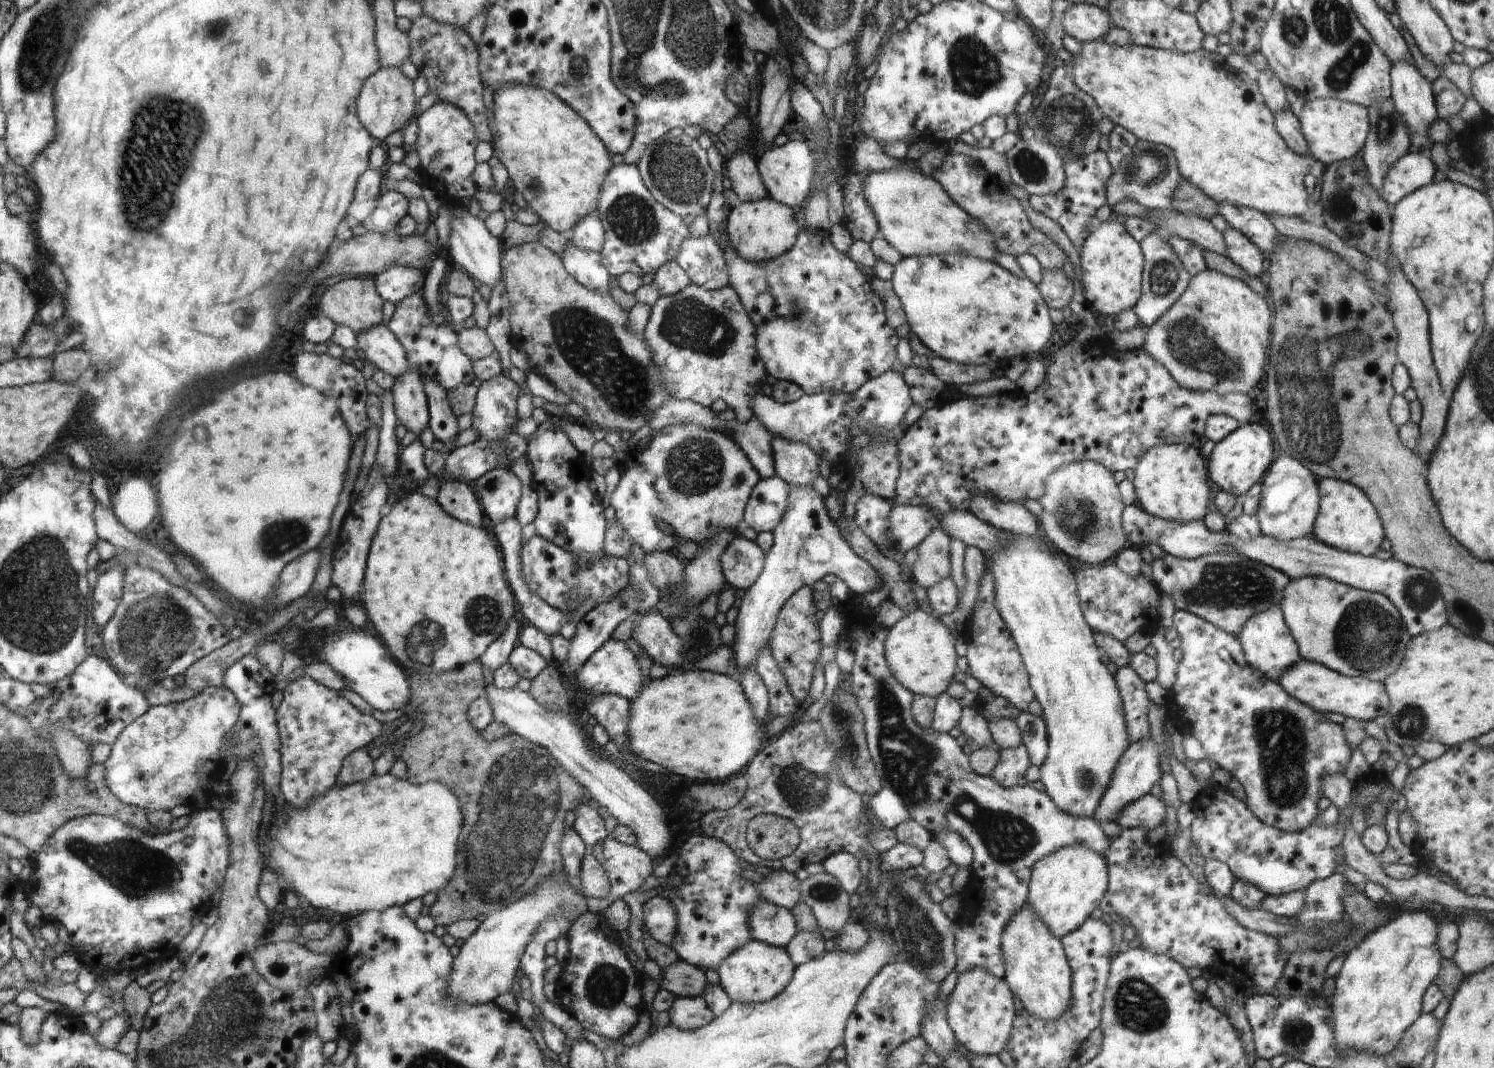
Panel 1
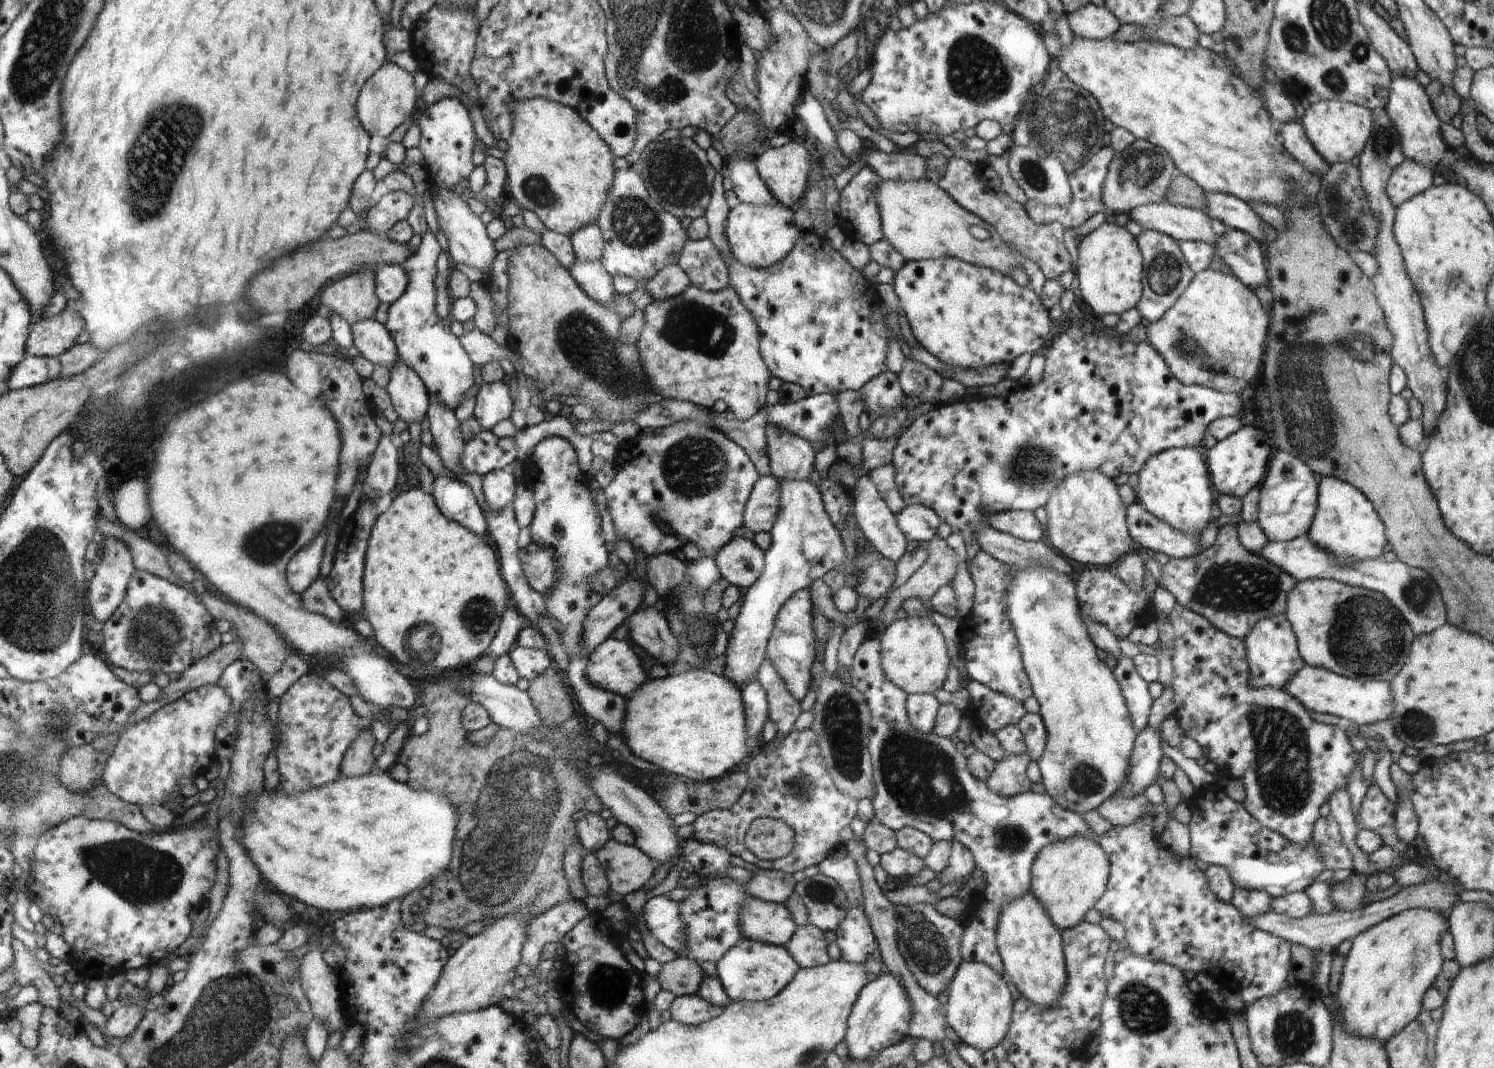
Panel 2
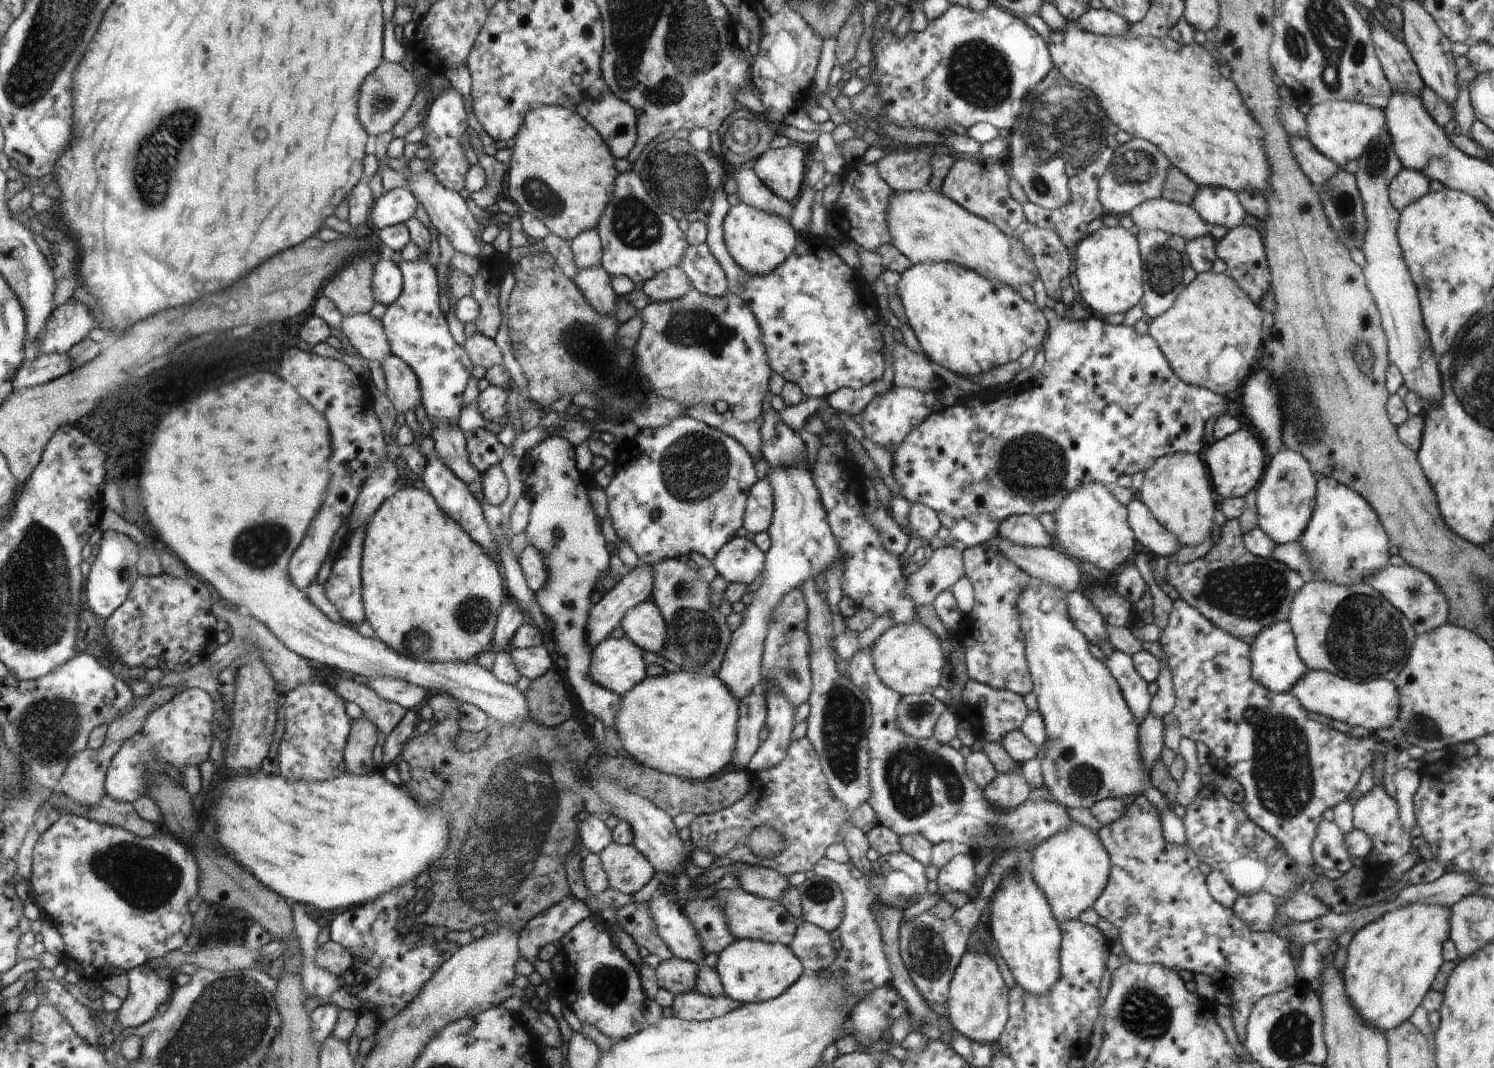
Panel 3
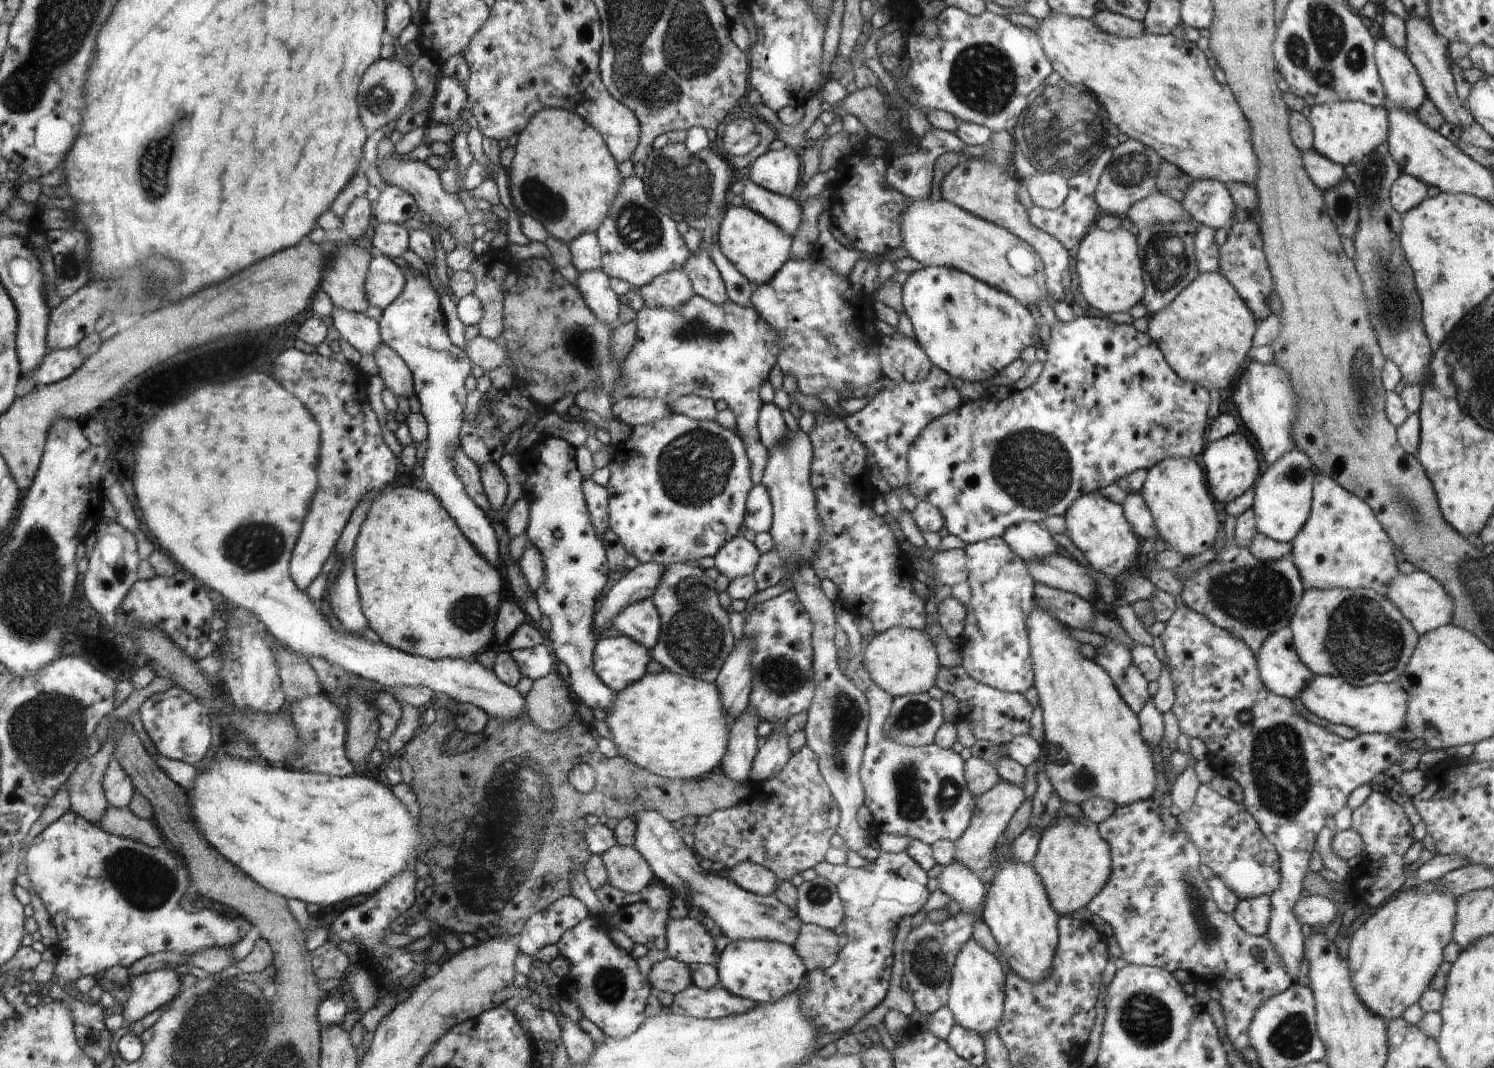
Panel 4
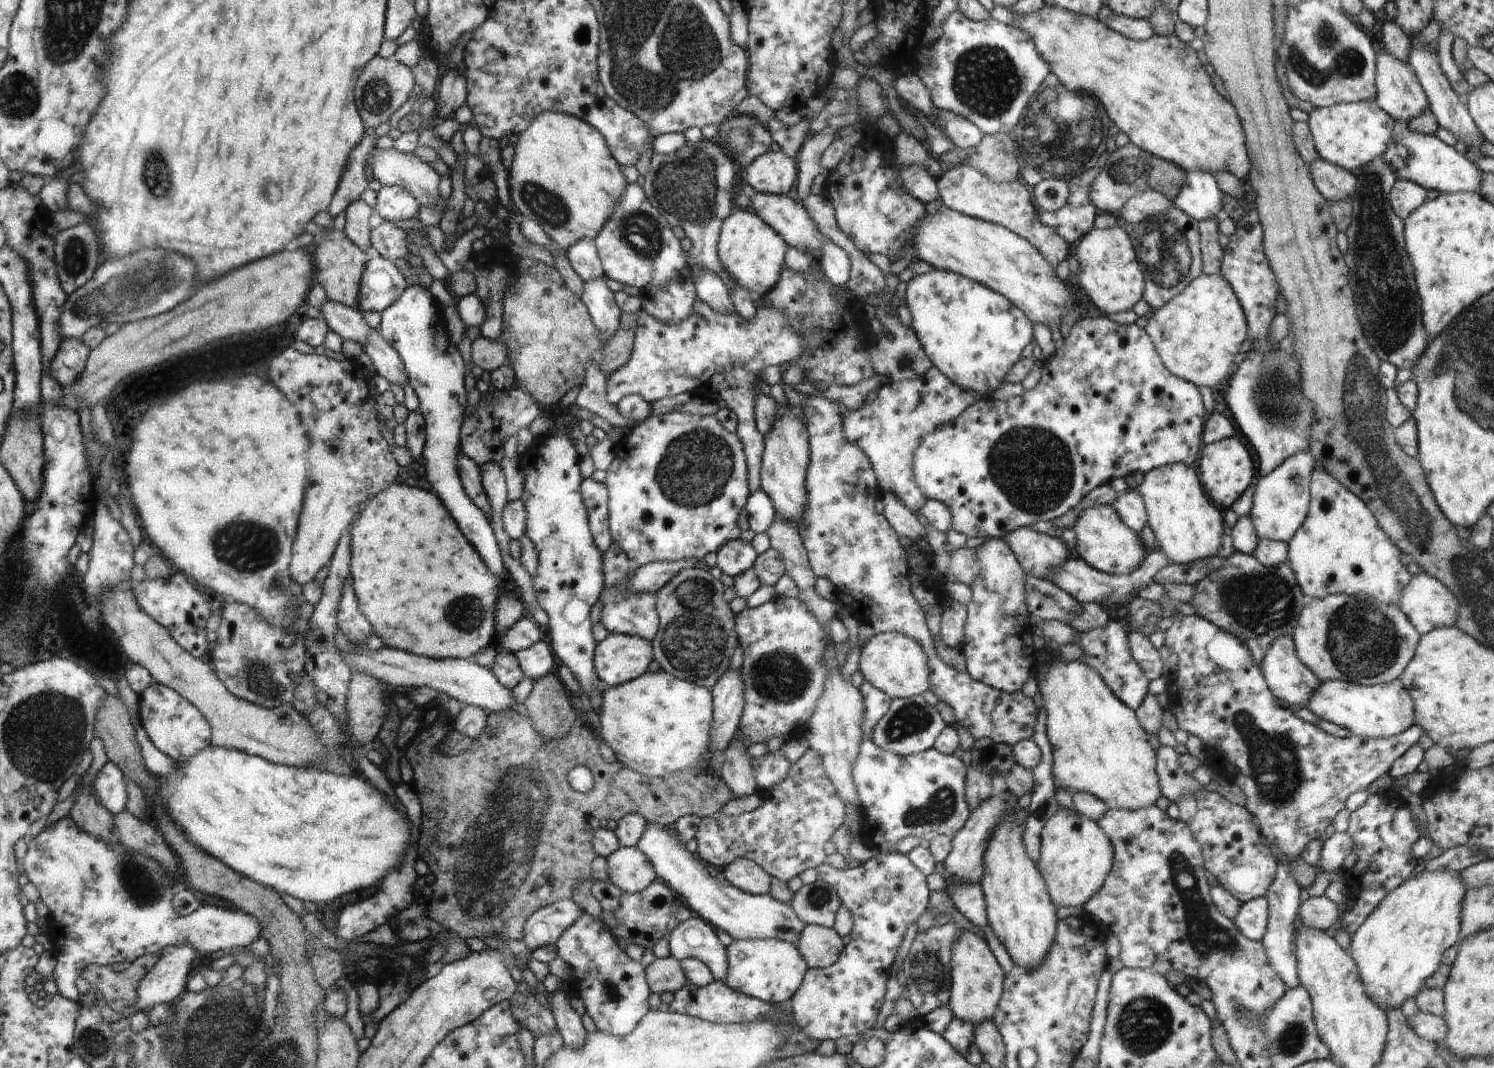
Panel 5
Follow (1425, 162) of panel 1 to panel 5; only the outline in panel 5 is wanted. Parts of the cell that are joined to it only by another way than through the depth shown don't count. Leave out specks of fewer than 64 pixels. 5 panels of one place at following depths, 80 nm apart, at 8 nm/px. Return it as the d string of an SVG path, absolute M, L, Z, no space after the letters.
M1396 179L1389 199L1398 218L1404 220L1413 210L1424 204L1428 194L1426 189L1415 182Z

